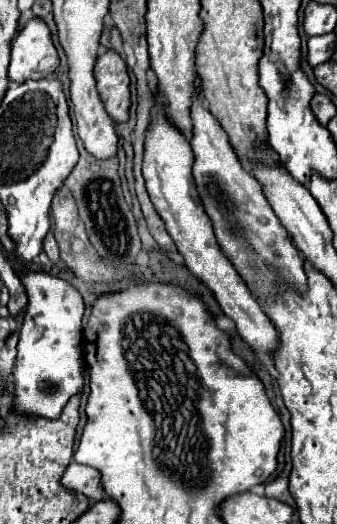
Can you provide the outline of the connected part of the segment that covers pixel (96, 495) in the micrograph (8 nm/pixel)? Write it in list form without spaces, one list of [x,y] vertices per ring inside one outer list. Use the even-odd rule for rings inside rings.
[[[71,463],[63,475],[63,485],[83,493],[85,497],[89,497],[89,501],[99,501],[103,497],[103,489],[101,489],[101,473],[89,465],[79,465],[79,463]]]

